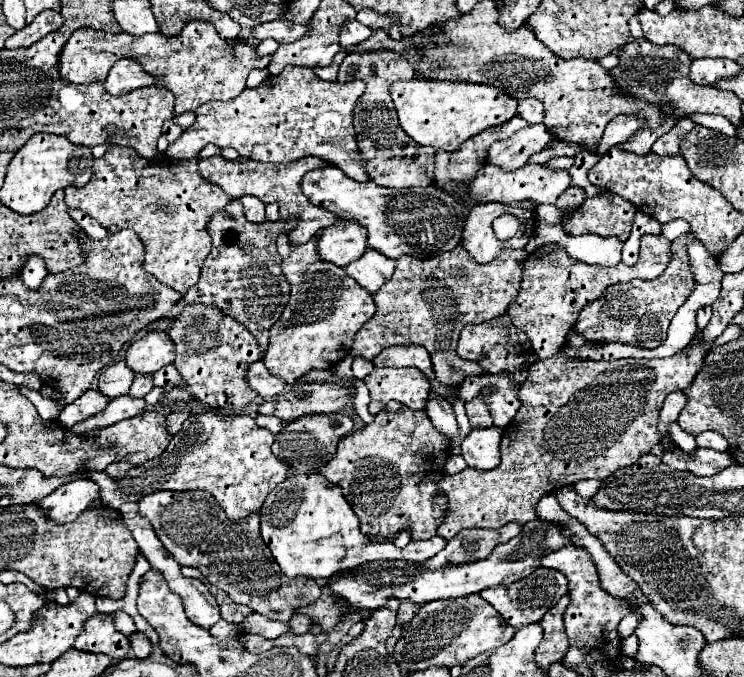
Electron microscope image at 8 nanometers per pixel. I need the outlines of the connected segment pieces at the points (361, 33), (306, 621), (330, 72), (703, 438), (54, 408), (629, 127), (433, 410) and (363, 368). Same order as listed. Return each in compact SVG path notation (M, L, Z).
M351 20L349 24L345 24L345 28L341 30L341 46L349 48L355 44L361 44L363 40L367 40L373 34L371 28L365 28L361 22Z
M297 614L297 616L293 616L293 620L291 620L289 624L291 624L291 632L295 632L295 634L305 634L305 632L311 630L313 620L311 620L309 616L305 616L305 614Z
M339 50L339 54L333 58L333 62L329 64L329 66L325 66L325 68L313 68L313 72L321 78L321 80L331 80L331 82L335 82L337 80L337 72L339 72L339 66L341 66L341 62L343 62L343 58L347 56L347 52L345 50Z
M701 432L695 440L697 440L697 446L701 446L701 448L711 448L717 452L727 450L727 440L717 432Z
M19 386L19 390L21 390L29 400L33 400L33 406L35 406L37 412L43 416L43 420L55 420L55 418L59 416L61 410L59 410L59 406L57 406L55 400L45 398L45 396L41 396L39 392L29 390L27 386Z
M627 114L615 116L605 128L601 144L597 146L597 154L605 154L605 150L629 140L633 136L633 132L637 132L639 126L641 126L641 118L627 116Z
M433 390L429 392L429 398L427 398L427 408L425 408L427 416L431 418L433 426L445 434L447 438L455 438L459 434L459 426L457 426L457 420L455 420L455 412L453 412L453 406L449 404L447 398L435 394Z
M357 356L357 358L353 358L353 374L355 374L355 378L359 378L359 380L363 380L369 372L373 372L375 368L373 368L373 364L369 362L369 360L365 360L365 358L361 358L361 356Z

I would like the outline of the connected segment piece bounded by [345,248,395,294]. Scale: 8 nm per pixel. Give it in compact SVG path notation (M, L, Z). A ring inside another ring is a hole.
M371 248L359 260L345 268L345 272L371 294L375 294L377 288L381 288L393 276L393 270L395 260L385 260L385 256L373 252Z

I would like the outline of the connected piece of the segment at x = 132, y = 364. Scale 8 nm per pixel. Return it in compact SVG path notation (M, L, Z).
M147 332L141 340L133 342L125 354L125 364L141 376L155 374L163 366L173 364L173 360L175 346L163 332Z

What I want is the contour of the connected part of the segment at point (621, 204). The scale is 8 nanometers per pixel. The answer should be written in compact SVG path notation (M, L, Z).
M611 196L587 198L573 216L567 216L561 224L567 234L597 234L597 236L617 236L621 242L629 238L635 208L633 204Z

